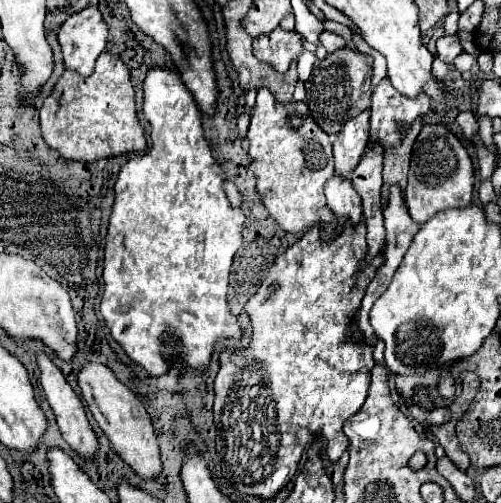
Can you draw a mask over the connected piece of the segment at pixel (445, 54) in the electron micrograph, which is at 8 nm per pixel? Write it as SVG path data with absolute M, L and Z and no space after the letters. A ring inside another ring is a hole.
M448 34L448 36L438 38L436 48L438 48L438 58L444 60L444 62L448 62L448 64L450 64L456 56L460 56L460 54L464 52L458 34Z

